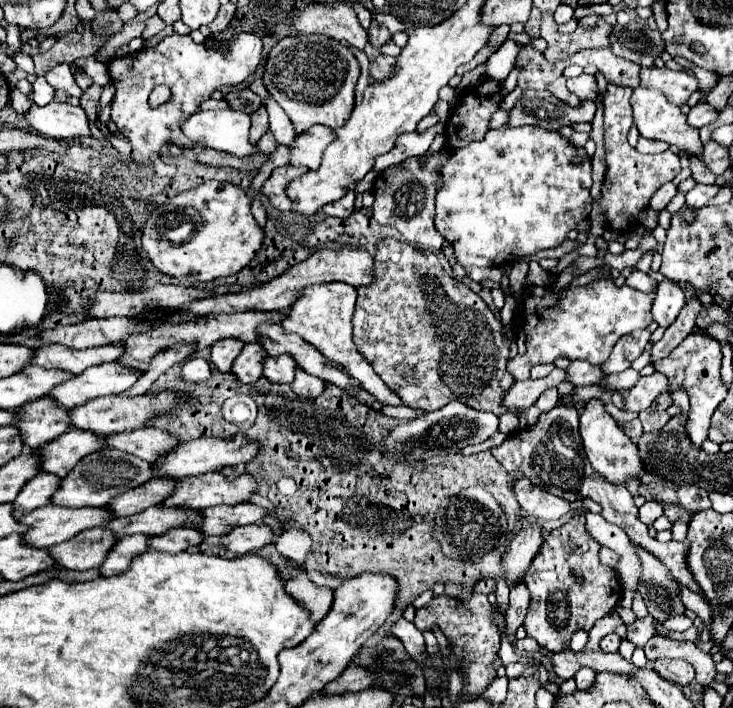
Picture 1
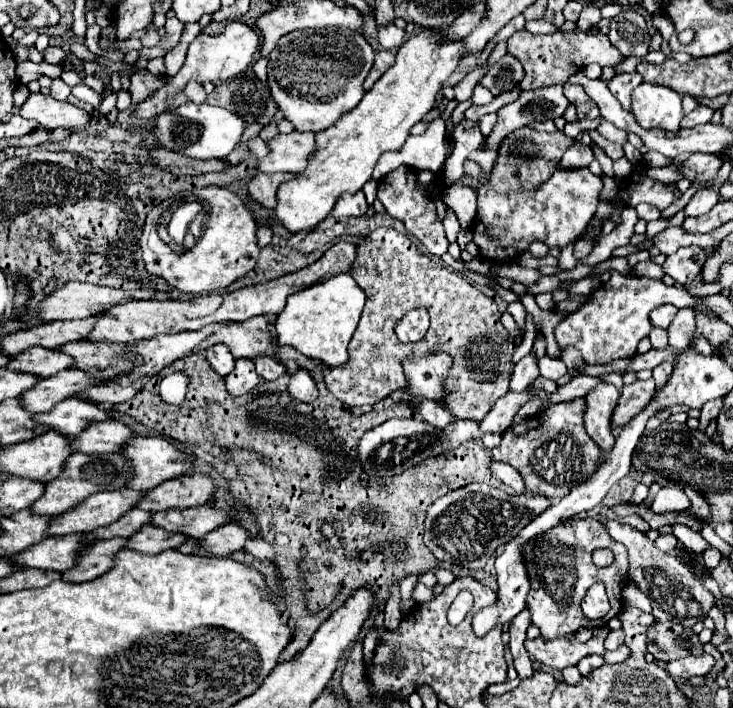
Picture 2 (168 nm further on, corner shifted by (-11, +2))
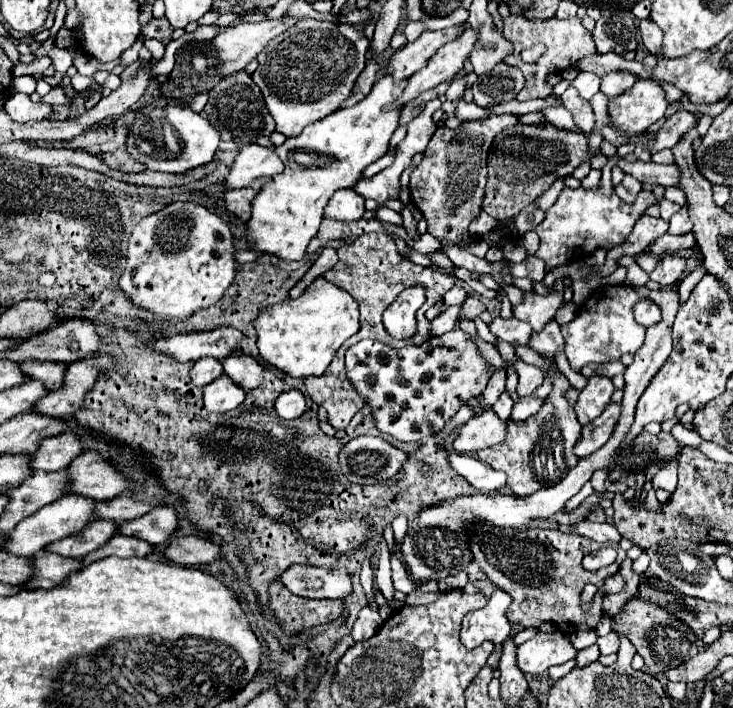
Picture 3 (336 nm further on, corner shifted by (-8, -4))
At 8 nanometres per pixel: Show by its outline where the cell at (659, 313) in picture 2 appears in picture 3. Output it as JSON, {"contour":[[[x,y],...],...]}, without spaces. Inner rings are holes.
{"contour":[[[640,301],[634,307],[634,317],[640,325],[652,327],[660,321],[660,309],[656,309],[656,305],[652,305],[652,301]]]}

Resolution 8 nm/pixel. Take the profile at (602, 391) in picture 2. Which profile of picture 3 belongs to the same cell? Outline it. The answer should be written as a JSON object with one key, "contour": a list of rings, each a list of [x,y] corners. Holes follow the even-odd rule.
{"contour":[[[598,375],[590,377],[588,385],[580,391],[576,403],[576,415],[580,425],[588,425],[588,421],[596,419],[610,403],[612,393],[614,393],[614,383],[608,377],[598,377]]]}

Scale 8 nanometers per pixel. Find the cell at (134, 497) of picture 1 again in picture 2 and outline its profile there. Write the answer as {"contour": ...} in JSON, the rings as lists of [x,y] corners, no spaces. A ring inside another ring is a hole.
{"contour":[[[133,489],[103,491],[97,495],[89,495],[73,509],[51,517],[47,537],[89,533],[97,527],[107,527],[115,519],[119,519],[125,511],[133,509],[141,497],[143,495],[139,495],[139,491]]]}

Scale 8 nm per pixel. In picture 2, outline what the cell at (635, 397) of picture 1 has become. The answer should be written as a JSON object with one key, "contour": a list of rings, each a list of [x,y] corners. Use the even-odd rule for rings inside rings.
{"contour":[[[653,379],[635,381],[631,385],[625,385],[621,389],[619,403],[611,415],[611,429],[623,427],[633,415],[637,415],[651,401],[653,393],[655,393],[655,381]]]}

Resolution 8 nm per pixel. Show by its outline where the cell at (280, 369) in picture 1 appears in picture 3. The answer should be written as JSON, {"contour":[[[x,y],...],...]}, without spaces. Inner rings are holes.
{"contour":[[[234,353],[232,357],[222,361],[224,365],[224,373],[228,377],[232,377],[238,385],[242,385],[246,391],[256,389],[262,381],[264,381],[264,373],[266,367],[260,365],[254,357],[250,355],[242,355],[242,353]]]}

